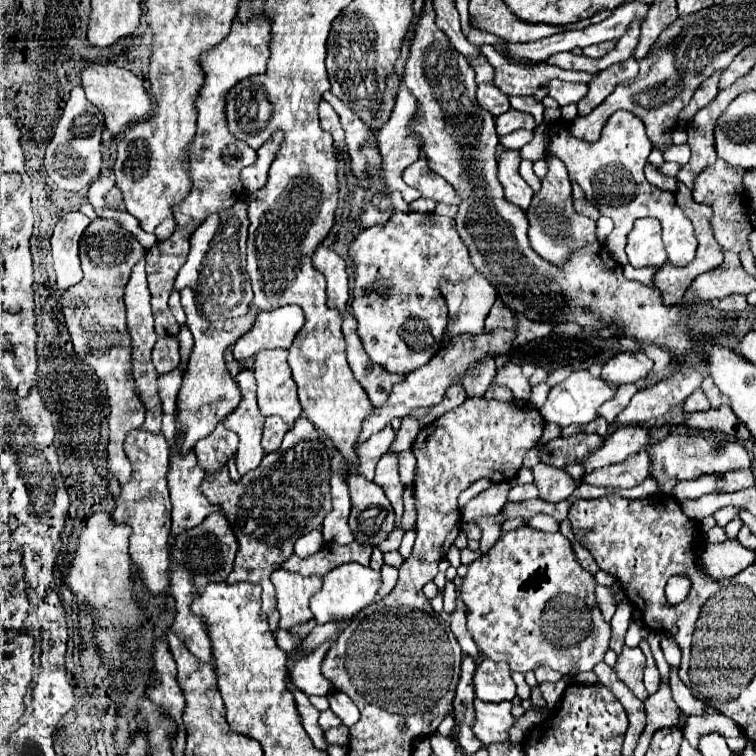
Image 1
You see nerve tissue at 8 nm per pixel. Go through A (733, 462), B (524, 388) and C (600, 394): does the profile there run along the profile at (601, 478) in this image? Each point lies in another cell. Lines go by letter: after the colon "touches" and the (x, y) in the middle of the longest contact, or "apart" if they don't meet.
A: touches (649, 462)
B: apart
C: apart

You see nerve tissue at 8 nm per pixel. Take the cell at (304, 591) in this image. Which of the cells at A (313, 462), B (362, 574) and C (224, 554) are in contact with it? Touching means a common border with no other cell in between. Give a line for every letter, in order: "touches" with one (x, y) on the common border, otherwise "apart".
A: touches (275, 595)
B: touches (312, 596)
C: apart

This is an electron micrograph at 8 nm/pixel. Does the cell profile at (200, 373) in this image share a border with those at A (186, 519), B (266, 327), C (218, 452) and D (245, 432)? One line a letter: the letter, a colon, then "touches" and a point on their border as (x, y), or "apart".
A: touches (182, 443)
B: touches (247, 331)
C: touches (205, 437)
D: touches (239, 401)

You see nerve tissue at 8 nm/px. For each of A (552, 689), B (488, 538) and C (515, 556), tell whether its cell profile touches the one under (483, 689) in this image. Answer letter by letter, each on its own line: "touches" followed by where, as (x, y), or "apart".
A: apart
B: apart
C: touches (498, 661)

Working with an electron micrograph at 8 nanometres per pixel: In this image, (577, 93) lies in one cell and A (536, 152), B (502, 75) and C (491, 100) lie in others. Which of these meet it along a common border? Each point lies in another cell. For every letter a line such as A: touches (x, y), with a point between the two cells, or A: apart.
A: apart
B: touches (565, 80)
C: apart

